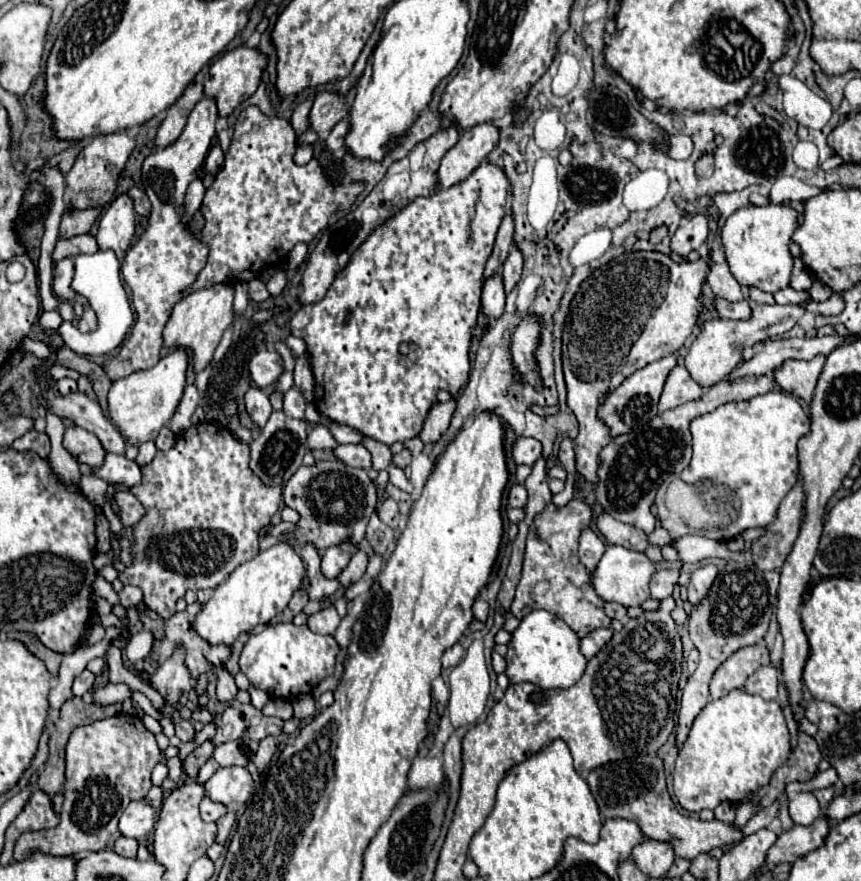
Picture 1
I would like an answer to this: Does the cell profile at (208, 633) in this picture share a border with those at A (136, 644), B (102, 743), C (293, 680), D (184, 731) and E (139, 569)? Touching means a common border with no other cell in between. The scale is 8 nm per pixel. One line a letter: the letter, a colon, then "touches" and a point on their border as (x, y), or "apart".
A: apart
B: apart
C: touches (259, 627)
D: apart
E: touches (236, 568)

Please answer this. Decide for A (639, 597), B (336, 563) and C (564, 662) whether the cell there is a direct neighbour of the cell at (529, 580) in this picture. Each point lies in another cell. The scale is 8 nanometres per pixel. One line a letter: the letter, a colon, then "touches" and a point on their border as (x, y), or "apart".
A: touches (594, 589)
B: apart
C: touches (557, 618)

